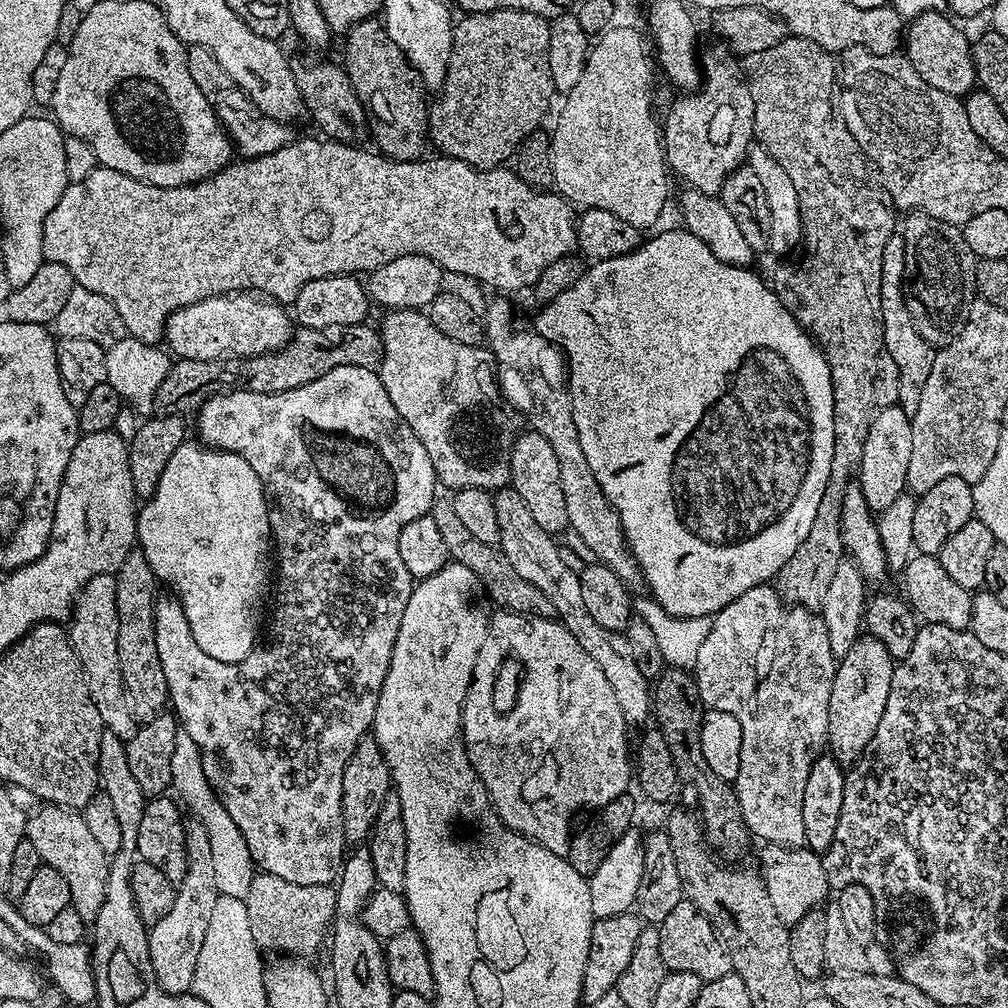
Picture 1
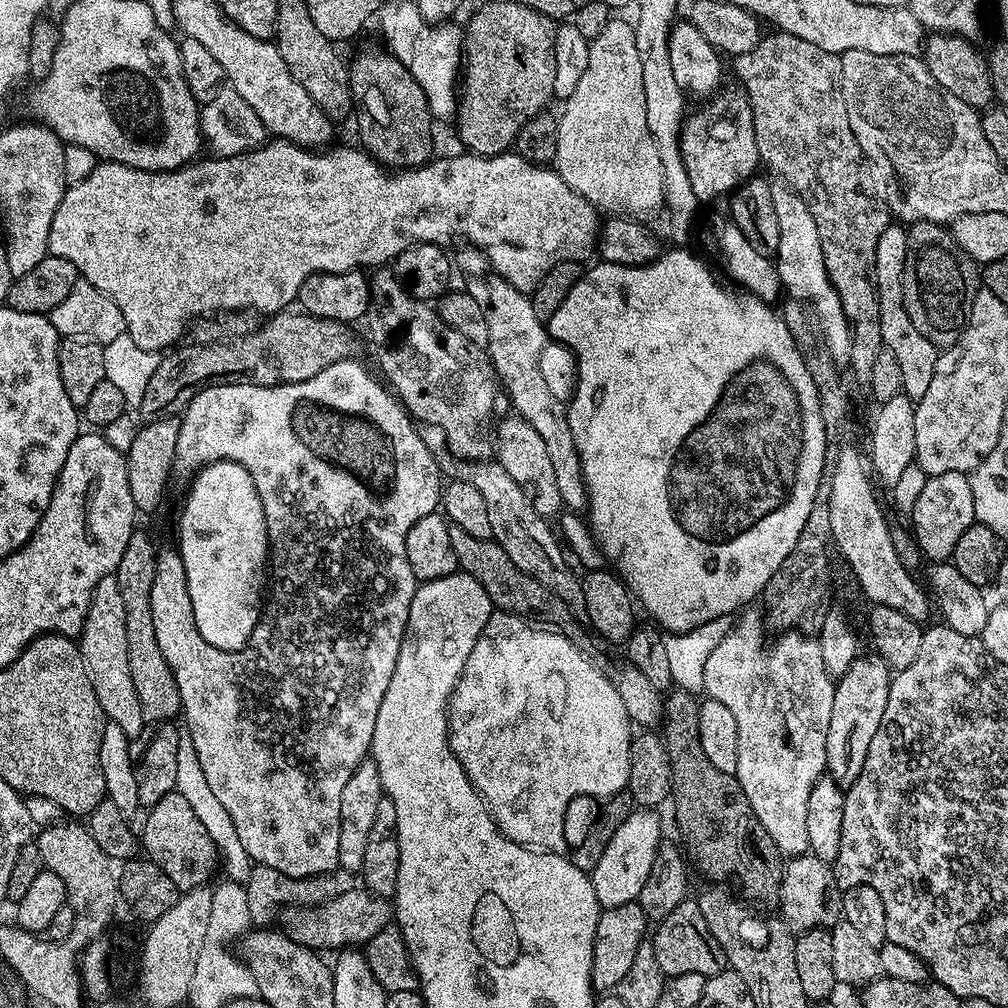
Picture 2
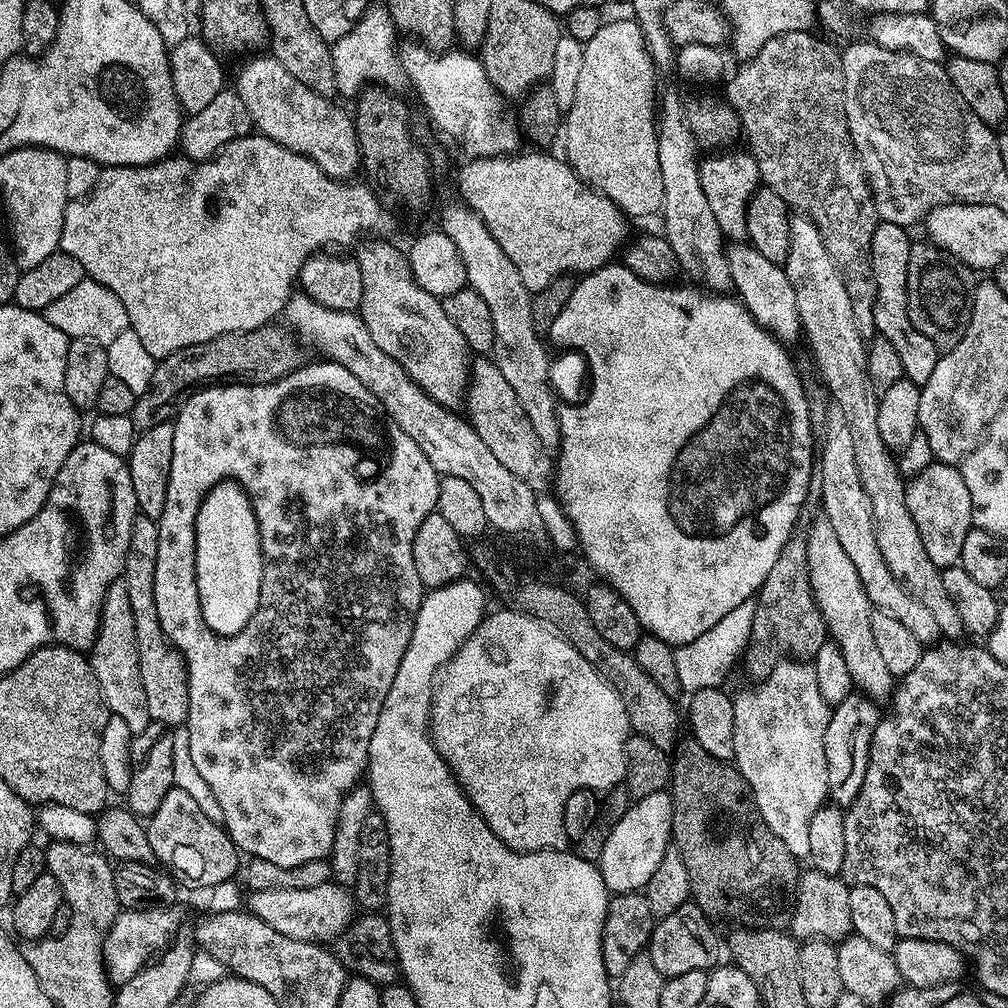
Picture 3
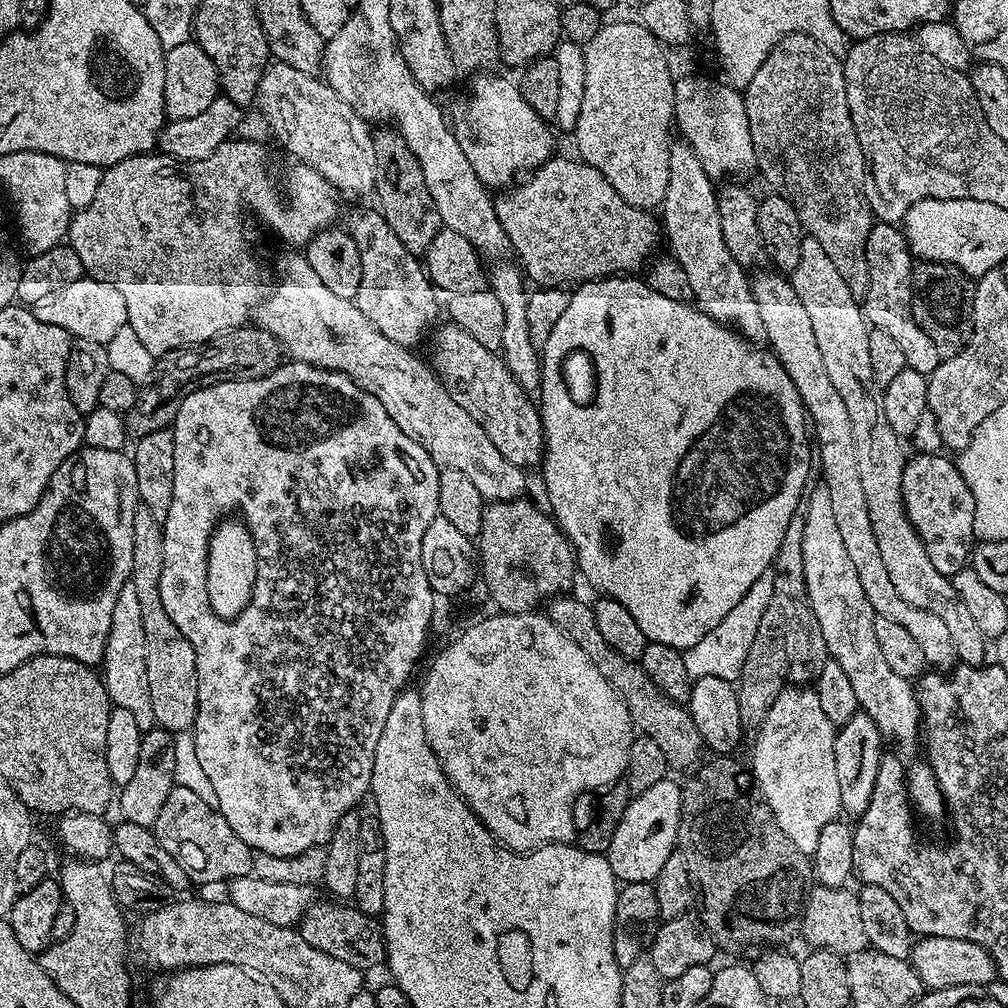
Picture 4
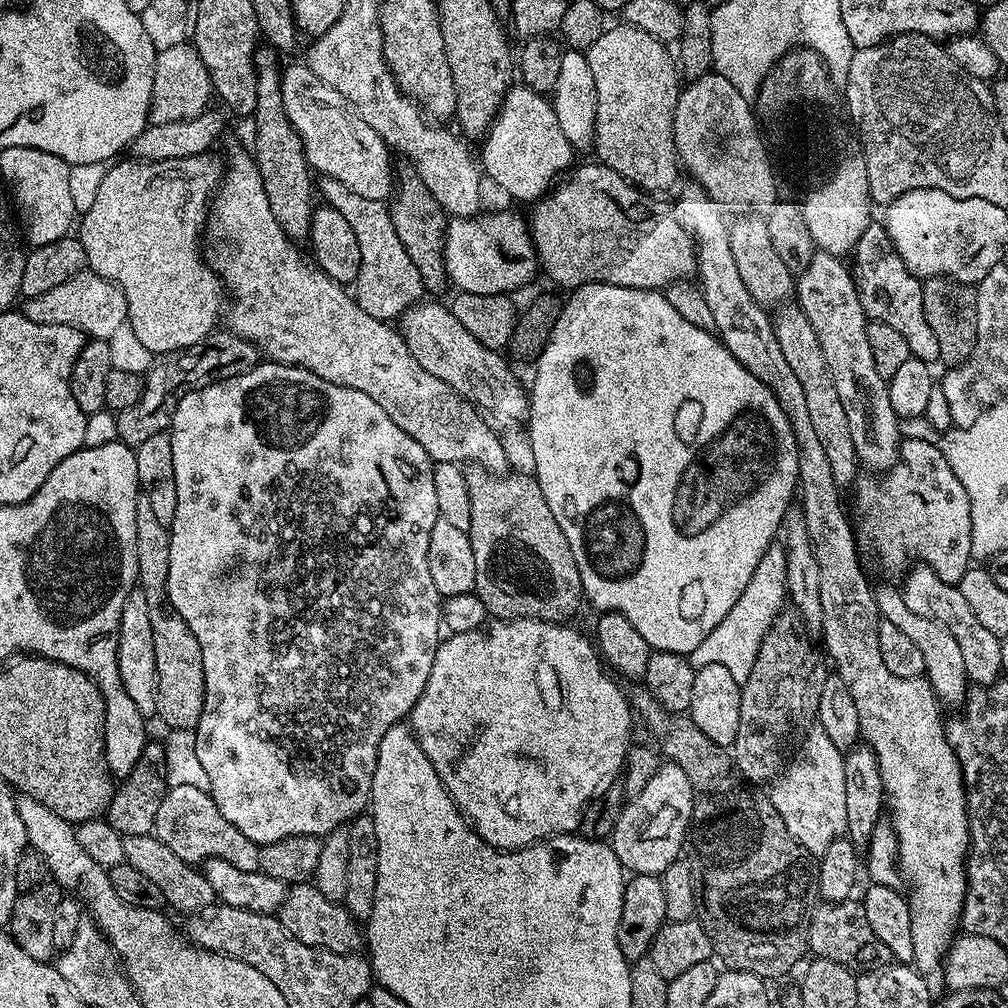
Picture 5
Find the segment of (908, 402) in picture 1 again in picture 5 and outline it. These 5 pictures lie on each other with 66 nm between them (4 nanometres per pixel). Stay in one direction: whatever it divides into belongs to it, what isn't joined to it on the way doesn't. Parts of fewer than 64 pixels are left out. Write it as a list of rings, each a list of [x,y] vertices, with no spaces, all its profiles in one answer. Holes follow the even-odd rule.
[[[873,222],[862,230],[862,238],[858,238],[854,249],[854,279],[858,298],[862,302],[862,310],[869,321],[886,322],[886,326],[894,326],[902,338],[906,338],[906,346],[910,346],[910,357],[935,365],[940,359],[938,354],[938,337],[930,330],[930,322],[926,322],[926,310],[922,306],[921,277],[916,276],[902,262],[890,234],[883,223]]]

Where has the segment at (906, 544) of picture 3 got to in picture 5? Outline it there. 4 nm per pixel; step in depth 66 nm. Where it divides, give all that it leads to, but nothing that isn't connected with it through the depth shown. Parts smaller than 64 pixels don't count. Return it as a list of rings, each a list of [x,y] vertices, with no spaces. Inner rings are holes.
[[[816,251],[814,258],[810,258],[810,266],[799,273],[795,299],[814,326],[814,334],[818,334],[822,354],[826,354],[830,374],[834,374],[834,383],[842,397],[846,419],[850,422],[850,438],[854,438],[857,461],[863,467],[865,464],[869,473],[883,474],[896,465],[900,456],[902,424],[890,404],[889,381],[881,378],[874,367],[870,338],[866,338],[870,321],[862,310],[853,273],[844,263],[841,257]],[[919,562],[913,563],[907,569],[904,578],[902,595],[906,606],[910,606],[910,610],[914,610],[914,614],[920,615],[921,618],[930,618],[934,622],[946,626],[946,630],[950,630],[950,634],[954,634],[954,639],[962,650],[962,659],[966,661],[966,674],[969,681],[973,685],[983,686],[1001,679],[1003,673],[1001,637],[990,634],[990,630],[986,630],[986,626],[982,626],[982,622],[978,622],[978,618],[974,618],[974,610],[970,610],[966,598],[962,598],[959,587],[942,582],[942,578],[938,578],[938,574],[934,574],[930,565]]]

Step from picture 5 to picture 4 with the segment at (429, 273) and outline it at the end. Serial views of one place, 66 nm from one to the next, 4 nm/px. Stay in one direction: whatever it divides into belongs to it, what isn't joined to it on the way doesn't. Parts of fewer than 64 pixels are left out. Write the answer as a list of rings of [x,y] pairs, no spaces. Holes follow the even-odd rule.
[[[380,126],[372,133],[374,142],[374,162],[376,163],[376,187],[374,196],[380,199],[378,211],[390,222],[390,230],[417,258],[428,251],[430,242],[441,230],[438,206],[434,206],[434,198],[430,198],[430,190],[426,186],[426,178],[422,174],[422,166],[418,166],[418,158],[410,151],[410,146],[396,132],[395,127]]]

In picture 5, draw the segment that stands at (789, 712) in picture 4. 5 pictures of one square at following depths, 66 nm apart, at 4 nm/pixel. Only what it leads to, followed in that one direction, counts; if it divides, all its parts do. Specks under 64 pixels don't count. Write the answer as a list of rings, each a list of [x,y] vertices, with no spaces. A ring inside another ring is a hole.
[[[812,727],[807,729],[808,737],[804,740],[800,757],[789,766],[788,772],[779,773],[778,779],[771,785],[773,788],[770,788],[770,795],[772,805],[776,807],[778,814],[782,814],[782,822],[786,822],[786,830],[790,830],[792,837],[807,852],[822,854],[826,846],[830,846],[830,842],[841,839],[848,830],[846,770],[842,749],[834,746],[830,738],[826,738],[823,728]]]

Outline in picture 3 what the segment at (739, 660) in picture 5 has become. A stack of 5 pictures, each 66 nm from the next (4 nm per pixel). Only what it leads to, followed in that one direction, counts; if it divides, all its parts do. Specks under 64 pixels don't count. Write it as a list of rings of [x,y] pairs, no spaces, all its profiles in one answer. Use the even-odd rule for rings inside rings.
[[[750,599],[746,602],[742,602],[742,606],[734,606],[734,610],[730,610],[730,614],[726,614],[726,618],[722,618],[722,622],[717,622],[716,625],[714,625],[714,627],[712,627],[710,630],[706,630],[706,634],[702,634],[702,638],[694,638],[694,642],[690,642],[689,644],[682,644],[676,648],[676,653],[674,654],[674,666],[678,666],[678,678],[680,679],[680,687],[685,693],[691,694],[697,692],[698,690],[702,690],[703,688],[717,687],[717,685],[721,683],[720,679],[723,678],[724,671],[726,671],[727,668],[735,662],[735,660],[737,663],[738,658],[743,657],[744,650],[748,646],[748,639],[752,633],[752,627],[754,626],[754,614],[756,613],[756,605],[757,601],[755,599]]]

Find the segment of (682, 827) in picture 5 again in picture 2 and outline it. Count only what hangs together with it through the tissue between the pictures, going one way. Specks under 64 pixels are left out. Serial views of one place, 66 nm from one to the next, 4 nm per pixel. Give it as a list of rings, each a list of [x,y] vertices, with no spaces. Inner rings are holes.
[[[633,810],[614,830],[614,838],[602,850],[602,858],[598,858],[598,866],[591,870],[594,894],[598,898],[601,909],[633,903],[639,897],[646,878],[650,875],[650,866],[654,866],[656,849],[662,843],[660,837],[660,820],[652,810]]]

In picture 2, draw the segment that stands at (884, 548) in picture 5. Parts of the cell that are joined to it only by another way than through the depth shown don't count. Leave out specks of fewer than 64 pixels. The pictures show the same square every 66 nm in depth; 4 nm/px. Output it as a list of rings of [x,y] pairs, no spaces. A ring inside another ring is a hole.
[[[947,472],[927,477],[918,500],[914,502],[910,521],[917,549],[922,553],[923,559],[925,556],[925,561],[951,561],[954,546],[958,546],[958,538],[966,534],[971,524],[977,523],[971,479],[963,472]]]

